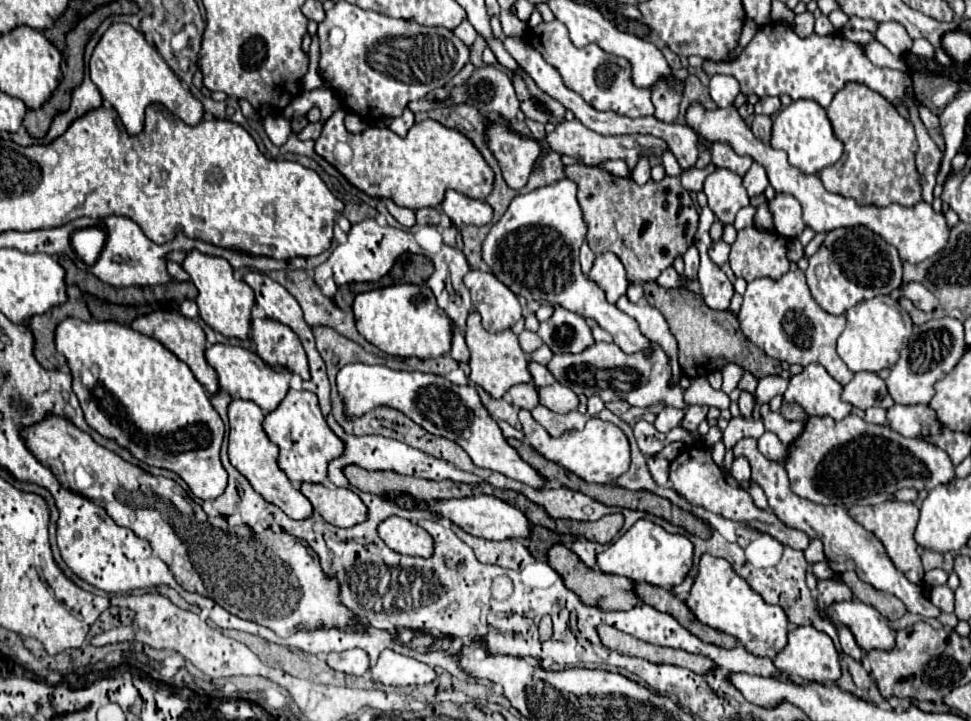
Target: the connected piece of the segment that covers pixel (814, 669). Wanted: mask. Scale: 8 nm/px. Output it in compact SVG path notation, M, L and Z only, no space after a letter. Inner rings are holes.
M812 625L806 627L794 627L788 633L788 645L778 653L778 657L774 659L776 669L790 677L790 679L800 679L800 681L826 681L826 683L836 683L842 675L840 671L840 657L838 651L832 643L832 639L814 629Z

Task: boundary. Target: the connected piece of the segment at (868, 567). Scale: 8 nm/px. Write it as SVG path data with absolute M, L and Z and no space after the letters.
M740 439L734 445L734 455L748 457L750 467L752 467L752 481L756 481L766 491L766 497L768 497L768 503L770 503L772 511L778 513L778 517L782 517L782 521L786 521L786 525L790 525L792 529L800 529L800 531L808 533L812 539L818 537L824 543L824 553L826 553L828 565L836 573L854 571L854 565L856 565L856 573L862 581L870 583L872 587L876 587L880 591L896 595L898 599L904 601L904 605L910 613L918 613L918 615L924 615L924 617L938 617L942 613L938 607L934 607L930 603L926 587L910 583L902 575L902 571L898 571L896 565L890 561L882 541L874 533L870 533L862 525L858 525L846 513L846 509L842 509L838 505L816 505L812 501L806 501L802 497L798 497L796 493L792 493L788 477L786 477L786 469L782 469L782 463L766 459L756 447L756 439Z

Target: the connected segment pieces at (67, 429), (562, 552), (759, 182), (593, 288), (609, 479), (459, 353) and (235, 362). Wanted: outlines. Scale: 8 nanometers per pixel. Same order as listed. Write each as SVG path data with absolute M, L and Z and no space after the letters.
M48 417L42 425L32 425L22 431L26 439L26 447L32 455L46 465L54 477L68 489L78 491L80 495L92 499L96 505L102 505L108 515L122 527L132 529L138 537L146 539L154 555L168 563L174 579L190 593L200 593L210 597L218 605L222 605L228 613L256 621L272 629L280 637L288 637L296 631L316 631L316 629L340 629L340 631L368 631L370 623L366 619L358 619L352 609L340 603L340 583L336 575L328 575L320 567L318 555L298 537L290 533L274 533L266 529L262 533L252 533L248 525L228 527L224 517L212 517L202 511L198 503L194 503L186 491L172 479L156 477L124 461L114 451L98 445L88 433L80 431L76 425L62 417Z
M554 545L548 551L548 565L562 575L566 587L572 589L582 599L582 603L586 603L586 605L596 605L604 611L614 611L614 609L628 611L640 603L640 597L634 591L636 581L632 581L628 577L620 577L620 575L606 575L598 567L594 567L594 569L586 567L580 561L580 557L572 549L568 549L566 545Z
M754 163L750 167L750 171L744 175L744 187L748 191L750 197L756 197L756 195L762 195L764 189L768 187L768 175L766 175L766 169L758 163Z
M570 179L538 187L518 195L502 219L492 225L482 243L482 259L492 273L518 297L528 301L550 301L582 317L592 317L612 333L624 353L636 353L650 341L640 333L638 323L606 301L604 291L580 269L580 245L586 239L586 223L576 201L576 185Z
M520 411L520 423L524 435L530 439L530 445L542 453L546 459L560 463L562 467L570 469L578 477L590 483L614 483L622 473L630 467L630 443L620 427L614 423L602 421L598 417L588 419L586 427L582 431L566 431L562 437L552 437L544 431L542 425L534 421L530 411Z
M454 327L454 337L452 337L452 351L450 351L450 355L452 355L458 363L468 363L468 359L470 359L470 351L468 351L468 345L466 345L466 341L464 341L464 333L458 331L456 327Z
M216 343L216 345L210 345L206 349L206 359L216 369L222 391L230 393L232 399L254 401L264 413L274 411L280 405L280 401L286 397L288 389L290 389L292 373L288 369L272 367L272 365L264 363L256 353L252 353L244 347L232 347L232 345Z

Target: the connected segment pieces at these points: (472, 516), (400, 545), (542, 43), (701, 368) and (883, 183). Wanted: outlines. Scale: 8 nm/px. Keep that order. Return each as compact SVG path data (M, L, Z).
M476 495L476 497L464 497L464 499L446 499L446 501L434 501L432 505L428 505L426 501L420 501L418 507L430 507L432 511L440 513L444 519L450 519L452 523L456 523L458 527L462 527L466 533L476 535L476 537L484 537L484 539L494 539L494 541L504 541L504 539L514 539L514 537L530 537L532 535L532 525L526 519L526 515L508 505L506 501L498 499L498 497L490 497L490 495Z
M388 517L378 527L378 535L390 549L400 555L432 557L434 553L434 541L428 531L402 517Z
M560 21L542 22L532 31L532 45L538 49L540 55L560 75L564 85L578 93L588 105L592 105L598 111L614 111L624 117L648 117L654 115L654 105L650 101L648 89L638 89L630 81L630 63L622 57L616 57L612 53L606 53L598 45L588 45L584 49L578 49L572 45L568 37L568 29Z
M656 281L644 283L644 297L650 305L654 305L668 321L672 335L678 341L678 361L682 367L682 373L686 377L704 377L712 371L722 369L728 363L736 363L742 369L748 369L756 375L756 379L762 379L762 361L764 361L764 377L768 375L780 375L782 367L780 361L768 359L762 349L756 345L750 345L746 337L742 337L742 331L738 329L738 319L732 311L716 311L710 309L702 295L692 293L688 289L664 289Z
M850 83L838 91L826 109L836 137L844 143L842 157L818 175L826 191L850 197L858 205L886 207L900 203L912 207L922 201L922 175L916 169L916 135L912 123L894 105L866 85Z

